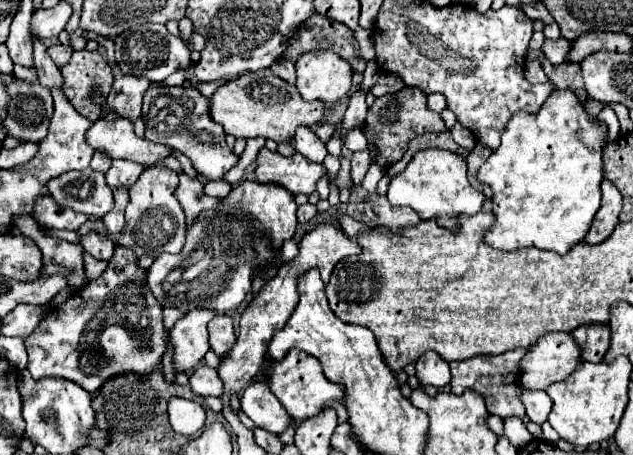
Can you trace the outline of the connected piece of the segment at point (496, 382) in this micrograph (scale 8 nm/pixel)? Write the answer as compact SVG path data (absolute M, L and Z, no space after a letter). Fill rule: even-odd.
M514 349L502 355L476 355L464 361L454 361L450 363L450 371L452 371L452 381L450 381L450 389L454 393L462 393L466 389L476 391L478 395L484 397L486 401L486 409L492 415L500 415L504 417L524 417L524 405L520 401L520 385L518 385L518 363L524 357L526 349Z

